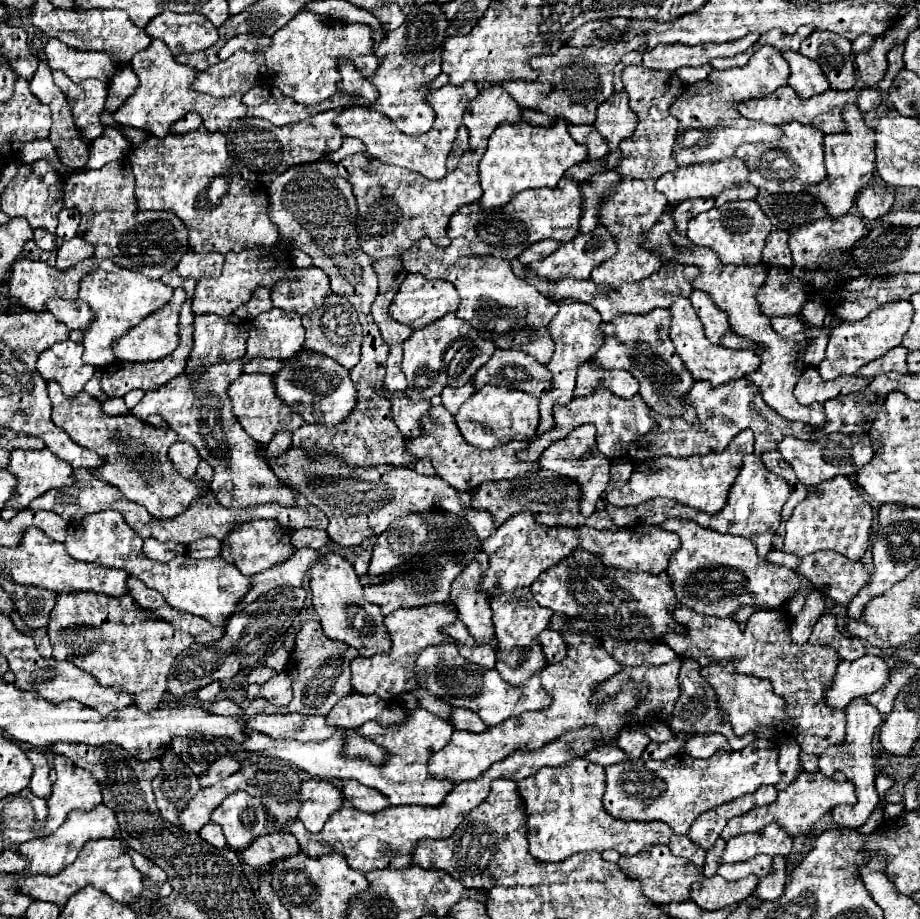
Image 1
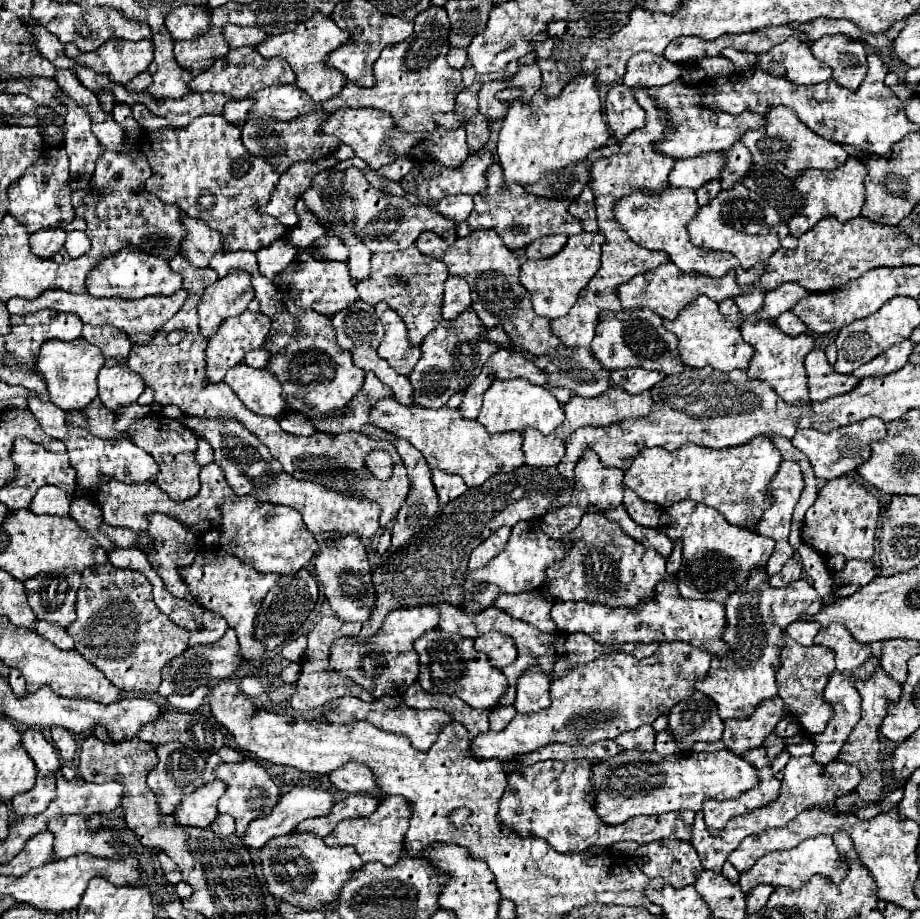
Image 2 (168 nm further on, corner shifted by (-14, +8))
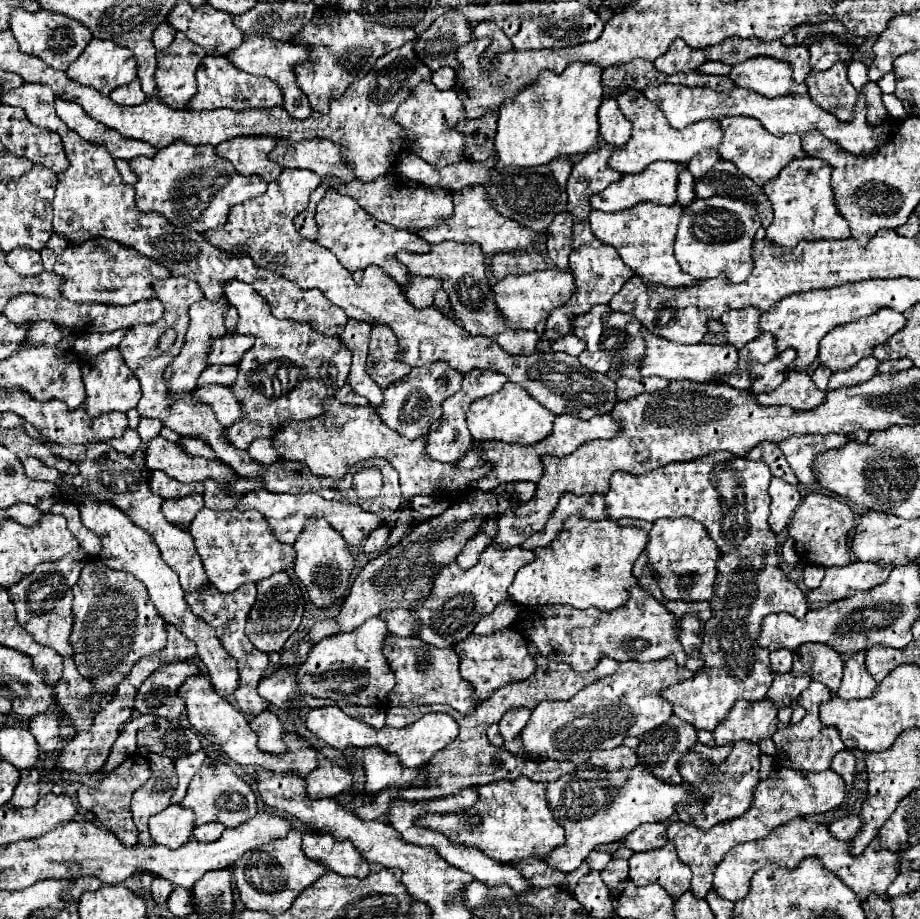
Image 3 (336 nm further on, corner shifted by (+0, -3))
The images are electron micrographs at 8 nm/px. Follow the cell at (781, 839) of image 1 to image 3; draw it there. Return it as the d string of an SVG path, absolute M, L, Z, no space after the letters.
M794 818L786 824L776 826L766 838L760 838L756 842L746 842L746 844L738 844L734 846L724 860L716 866L714 872L714 890L726 898L726 900L742 900L748 894L750 888L750 880L752 876L764 868L764 864L776 864L780 868L796 868L804 858L818 858L820 864L834 872L836 876L840 876L840 880L860 898L864 900L870 892L876 894L886 894L888 886L892 884L892 880L898 876L898 854L888 852L888 850L880 850L878 848L878 840L874 838L868 848L864 850L864 854L860 856L852 856L850 854L850 844L848 842L840 842L836 838L830 836L828 826L826 824L818 824L818 822L810 822L804 818Z

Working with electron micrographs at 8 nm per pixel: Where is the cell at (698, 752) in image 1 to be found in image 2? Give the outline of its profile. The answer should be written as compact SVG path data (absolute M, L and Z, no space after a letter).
M780 697L772 701L764 701L758 711L754 711L748 719L730 719L724 723L722 741L726 749L738 757L744 757L746 751L756 749L762 741L774 731L776 723L786 717L786 707Z

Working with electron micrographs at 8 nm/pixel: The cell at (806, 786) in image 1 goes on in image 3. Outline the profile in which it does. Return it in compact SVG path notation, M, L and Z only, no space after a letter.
M776 768L766 780L760 780L760 784L754 788L754 798L744 812L744 816L732 818L724 824L718 824L710 830L700 830L694 826L688 826L680 820L672 822L668 828L668 840L674 842L678 858L690 866L692 870L692 888L690 892L696 898L706 898L706 894L712 888L712 874L722 856L736 844L744 844L750 840L760 840L768 836L778 824L784 824L796 816L810 816L810 814L820 814L828 812L836 806L842 804L844 800L844 780L834 772L834 770L824 770L824 772L796 772L788 768Z

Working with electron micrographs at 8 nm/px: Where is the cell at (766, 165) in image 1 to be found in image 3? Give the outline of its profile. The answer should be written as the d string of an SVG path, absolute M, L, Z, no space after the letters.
M720 116L718 124L724 132L720 148L716 148L718 156L722 160L732 162L744 176L748 176L758 186L764 186L766 182L774 180L788 162L806 156L800 146L800 136L792 136L792 134L782 136L782 138L772 136L770 132L764 130L760 122L748 116Z

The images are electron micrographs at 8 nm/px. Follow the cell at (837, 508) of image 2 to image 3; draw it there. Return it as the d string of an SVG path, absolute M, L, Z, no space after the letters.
M808 494L794 512L788 526L788 534L794 540L794 548L802 564L820 564L824 568L830 568L846 566L850 562L848 534L854 526L856 520L848 504L836 500L830 494Z

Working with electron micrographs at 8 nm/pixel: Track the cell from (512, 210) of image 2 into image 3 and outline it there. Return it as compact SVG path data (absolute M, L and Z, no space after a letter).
M482 186L476 188L464 188L460 192L454 194L454 216L450 216L448 220L442 220L440 224L432 226L432 228L422 228L416 232L418 236L422 236L426 242L430 244L438 244L444 240L452 240L452 242L474 242L482 248L484 254L492 256L498 252L512 252L512 250L526 250L530 246L534 246L538 242L538 238L542 234L532 232L530 228L524 228L504 216L500 216L490 200L486 198L486 192Z

